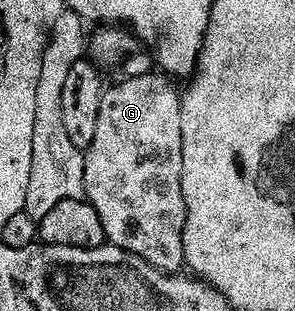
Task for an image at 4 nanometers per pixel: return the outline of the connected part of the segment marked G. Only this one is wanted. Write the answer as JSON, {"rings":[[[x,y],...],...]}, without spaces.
{"rings":[[[159,72],[137,76],[136,78],[124,77],[122,81],[117,83],[116,86],[108,85],[103,91],[101,116],[97,116],[97,137],[93,139],[93,144],[85,152],[86,201],[91,203],[91,206],[97,212],[97,216],[101,216],[101,224],[105,228],[107,242],[110,245],[121,248],[130,254],[141,256],[141,260],[153,264],[153,268],[157,268],[165,274],[174,274],[182,271],[185,266],[183,260],[185,256],[183,233],[187,223],[187,205],[183,195],[183,145],[181,144],[181,108],[183,107],[183,100],[181,90],[175,87],[178,85],[170,77]]]}

